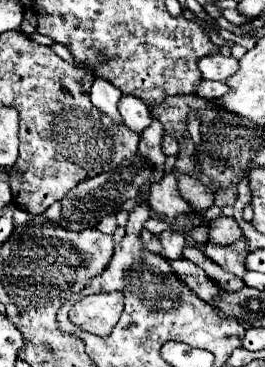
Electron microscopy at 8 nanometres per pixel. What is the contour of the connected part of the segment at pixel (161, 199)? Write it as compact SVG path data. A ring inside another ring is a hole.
M174 172L164 174L164 178L160 182L156 182L154 186L150 186L150 190L146 194L138 194L134 200L126 200L120 206L120 210L132 212L136 208L136 204L142 204L142 202L148 204L152 212L156 212L164 218L178 218L178 216L192 212L190 202L184 200L178 190L178 176Z

